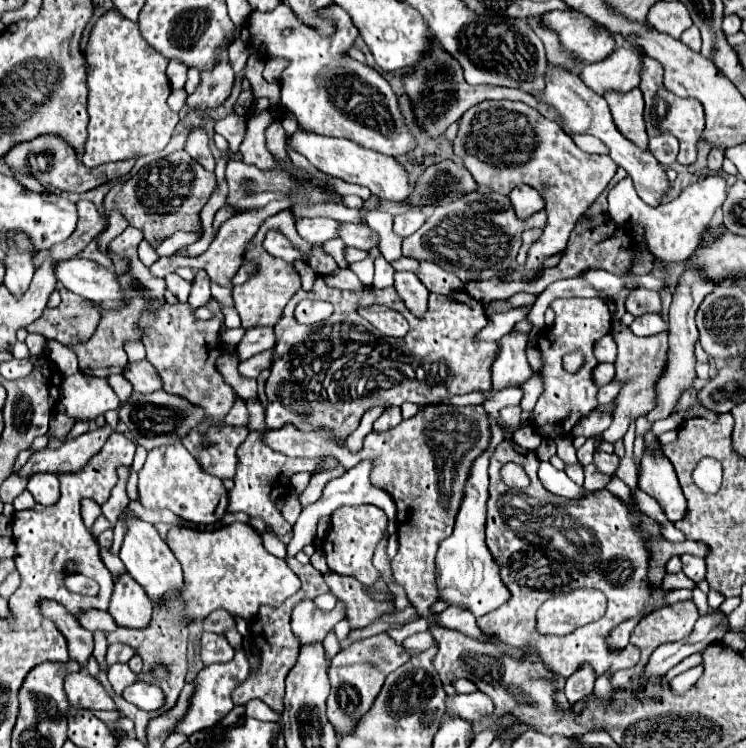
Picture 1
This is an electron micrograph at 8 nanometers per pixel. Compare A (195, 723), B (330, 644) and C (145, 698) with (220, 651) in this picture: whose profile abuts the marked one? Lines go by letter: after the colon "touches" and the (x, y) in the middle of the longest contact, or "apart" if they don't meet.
A: touches (221, 662)
B: apart
C: apart

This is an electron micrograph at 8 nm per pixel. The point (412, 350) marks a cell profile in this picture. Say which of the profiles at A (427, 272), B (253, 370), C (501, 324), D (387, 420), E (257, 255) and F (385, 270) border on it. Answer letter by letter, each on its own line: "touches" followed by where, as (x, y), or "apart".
A: touches (446, 293)
B: touches (273, 357)
C: touches (485, 340)
D: touches (391, 407)
E: touches (284, 307)
F: touches (381, 288)

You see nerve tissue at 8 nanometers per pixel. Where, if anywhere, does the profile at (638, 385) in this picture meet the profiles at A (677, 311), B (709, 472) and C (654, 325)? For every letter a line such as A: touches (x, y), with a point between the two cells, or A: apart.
A: touches (662, 375)
B: apart
C: touches (645, 336)

